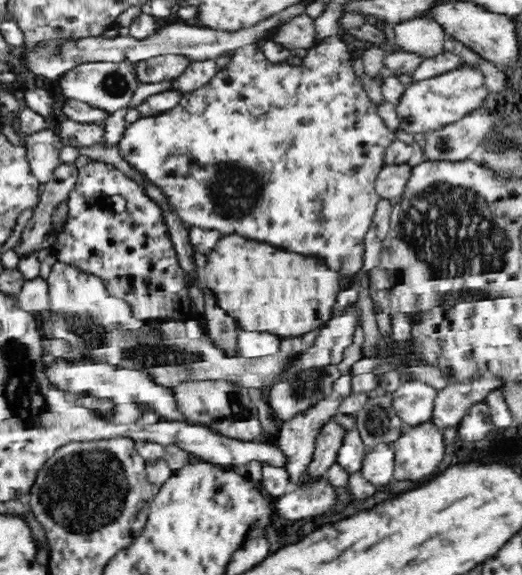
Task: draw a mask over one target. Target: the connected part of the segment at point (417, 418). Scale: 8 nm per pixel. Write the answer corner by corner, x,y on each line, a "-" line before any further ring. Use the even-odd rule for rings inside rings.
403,381
394,393
392,404
404,428
425,423
433,417
437,389
419,381

